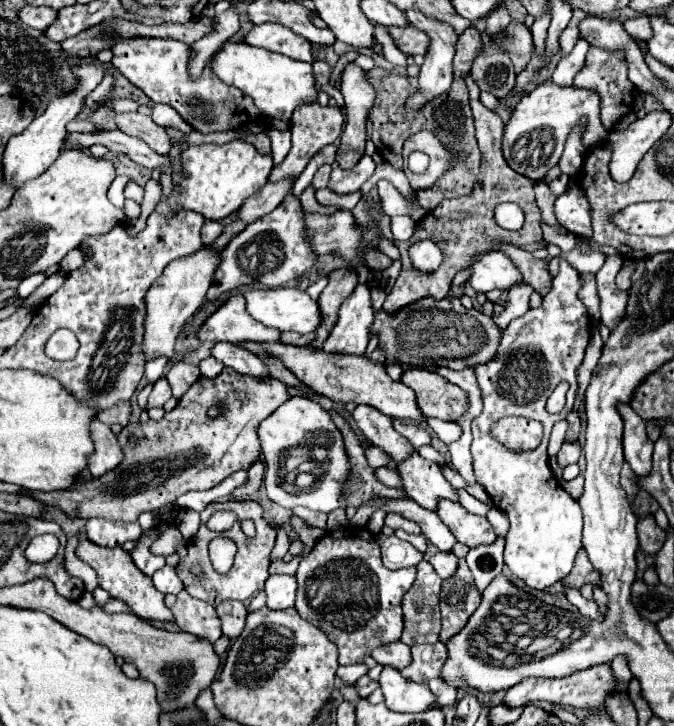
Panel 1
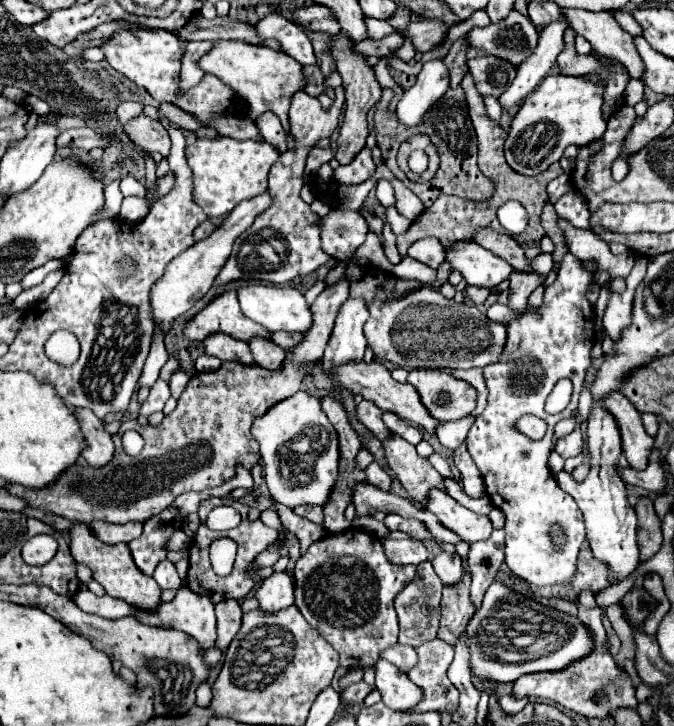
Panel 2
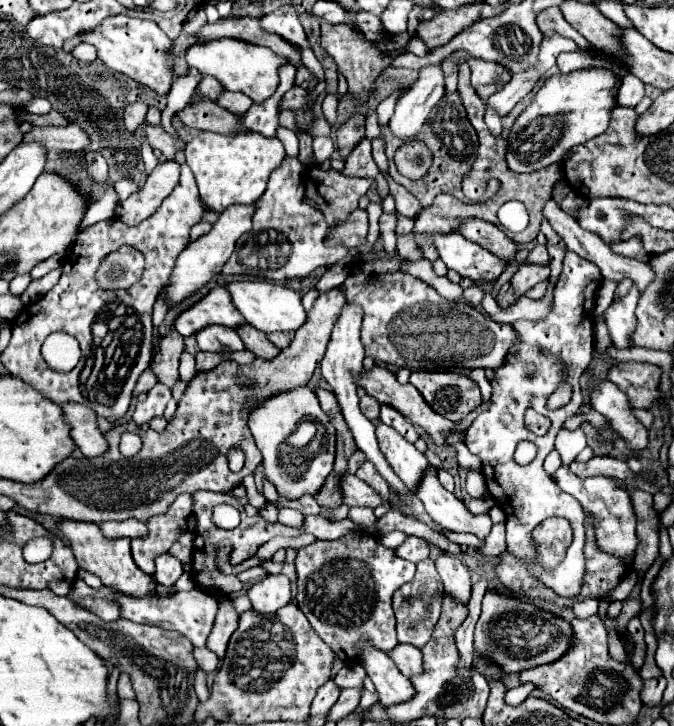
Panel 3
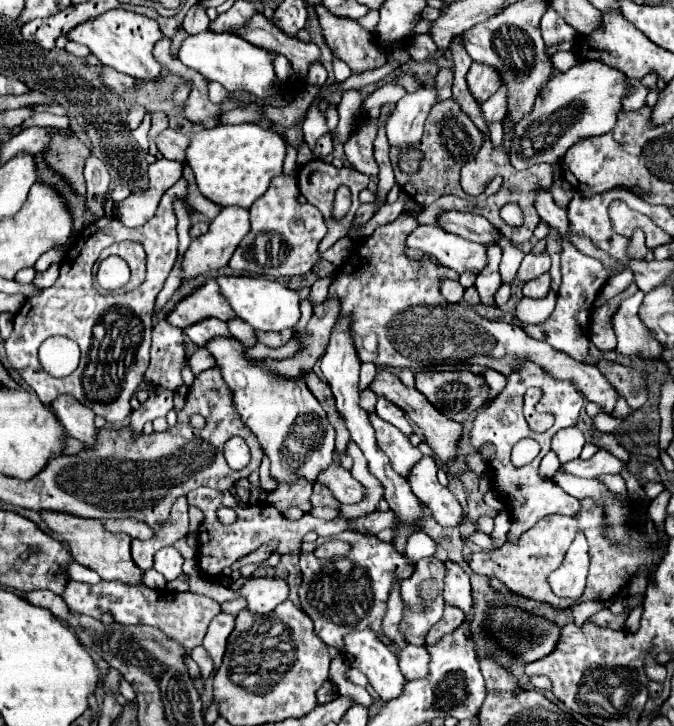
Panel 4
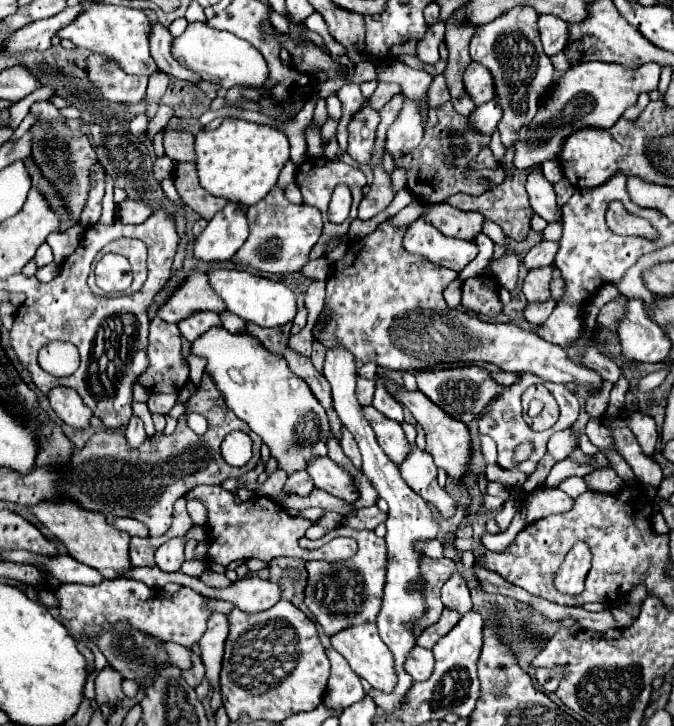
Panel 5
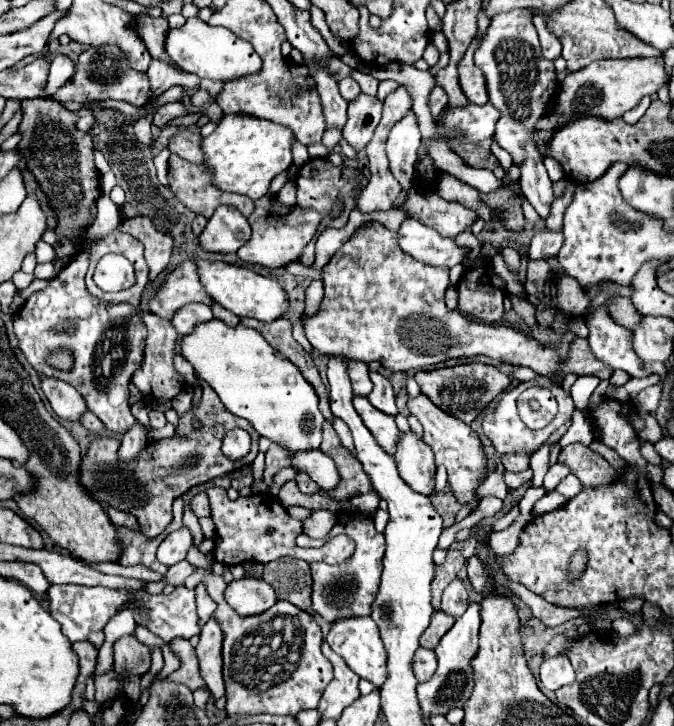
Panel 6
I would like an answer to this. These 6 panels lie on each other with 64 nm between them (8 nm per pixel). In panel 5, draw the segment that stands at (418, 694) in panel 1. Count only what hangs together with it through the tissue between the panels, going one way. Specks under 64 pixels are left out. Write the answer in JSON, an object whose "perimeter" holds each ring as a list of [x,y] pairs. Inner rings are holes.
{"perimeter":[[[362,624],[362,626],[346,628],[346,630],[338,632],[330,642],[332,642],[334,650],[338,650],[348,660],[350,668],[360,678],[364,678],[372,688],[382,690],[382,692],[392,692],[392,688],[396,686],[394,660],[392,660],[392,652],[388,652],[388,646],[378,636],[376,624]]]}

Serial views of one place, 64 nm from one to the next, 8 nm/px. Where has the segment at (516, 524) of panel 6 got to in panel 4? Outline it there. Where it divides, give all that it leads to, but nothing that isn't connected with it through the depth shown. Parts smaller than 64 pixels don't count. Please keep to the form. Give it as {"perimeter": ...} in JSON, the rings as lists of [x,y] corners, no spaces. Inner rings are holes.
{"perimeter":[[[474,532],[474,534],[468,534],[468,536],[464,536],[464,538],[468,538],[470,542],[478,544],[478,546],[480,546],[482,550],[492,550],[492,548],[494,548],[494,544],[492,544],[490,536],[486,536],[486,534],[480,534],[480,532]]]}

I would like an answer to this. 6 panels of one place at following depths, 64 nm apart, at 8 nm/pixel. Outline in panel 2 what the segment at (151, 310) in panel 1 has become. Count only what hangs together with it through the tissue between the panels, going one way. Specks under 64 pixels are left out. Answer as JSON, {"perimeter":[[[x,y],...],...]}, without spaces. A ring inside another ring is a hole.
{"perimeter":[[[264,190],[260,196],[254,196],[252,200],[240,202],[228,214],[224,224],[216,228],[216,232],[212,236],[208,236],[202,242],[196,242],[192,248],[188,248],[186,252],[176,256],[172,260],[172,264],[168,264],[168,268],[164,270],[164,276],[160,280],[156,280],[156,284],[152,286],[152,316],[154,316],[152,320],[154,320],[154,330],[158,328],[166,336],[172,330],[174,320],[184,316],[212,288],[214,278],[218,276],[220,268],[224,266],[224,262],[230,256],[234,240],[244,230],[248,230],[252,226],[252,220],[256,220],[256,216],[260,216],[260,212],[268,210],[268,204],[272,204],[272,196],[268,196],[268,190]]]}

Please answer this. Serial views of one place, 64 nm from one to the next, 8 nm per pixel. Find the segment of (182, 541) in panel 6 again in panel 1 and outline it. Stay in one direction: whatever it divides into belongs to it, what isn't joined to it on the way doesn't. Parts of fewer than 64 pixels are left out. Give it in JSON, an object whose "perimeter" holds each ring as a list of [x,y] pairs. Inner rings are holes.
{"perimeter":[[[170,566],[160,568],[152,576],[152,582],[154,582],[154,588],[158,588],[158,592],[162,592],[162,594],[178,594],[182,590],[182,582],[176,576],[176,570]]]}

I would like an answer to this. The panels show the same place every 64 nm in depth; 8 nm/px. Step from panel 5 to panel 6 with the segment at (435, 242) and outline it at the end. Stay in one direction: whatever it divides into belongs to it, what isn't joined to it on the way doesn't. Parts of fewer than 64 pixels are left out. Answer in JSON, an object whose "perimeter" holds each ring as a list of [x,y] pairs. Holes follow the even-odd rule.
{"perimeter":[[[412,218],[400,226],[398,234],[400,234],[398,238],[400,248],[406,254],[430,266],[452,268],[456,264],[462,264],[464,258],[470,254],[470,248],[458,246],[454,238],[444,238],[436,230]]]}

